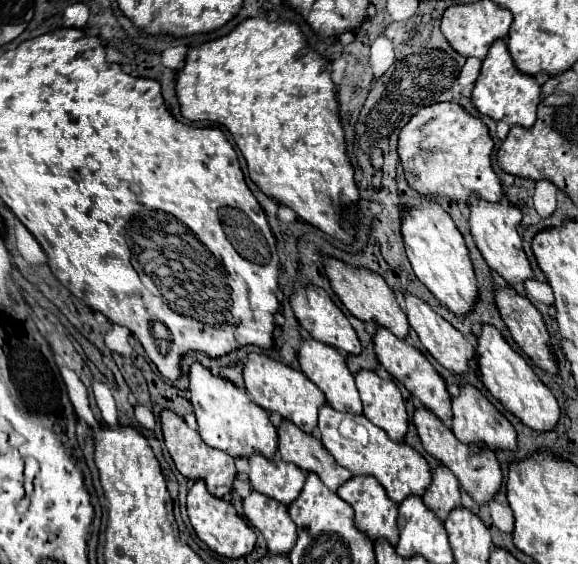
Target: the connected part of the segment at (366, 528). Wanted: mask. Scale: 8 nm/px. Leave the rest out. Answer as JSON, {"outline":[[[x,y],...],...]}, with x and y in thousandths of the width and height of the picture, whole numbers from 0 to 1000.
{"outline":[[[612,842],[585,863],[585,878],[612,899],[616,934],[640,956],[664,952],[678,966],[689,963],[689,895],[668,878],[654,849],[644,849],[644,842]]]}

